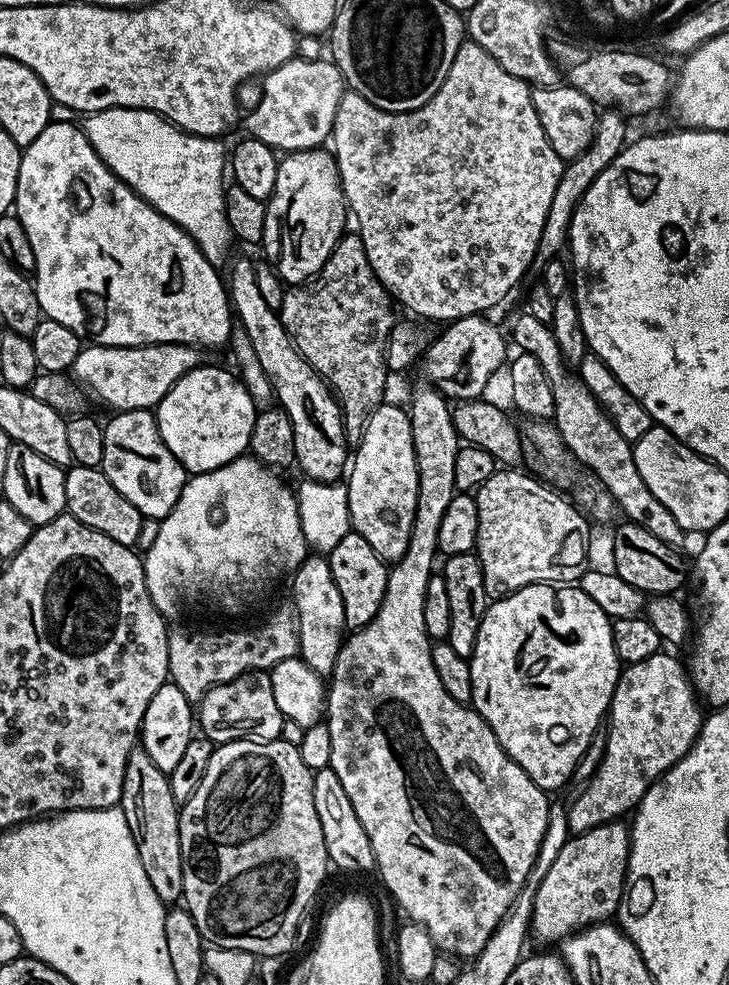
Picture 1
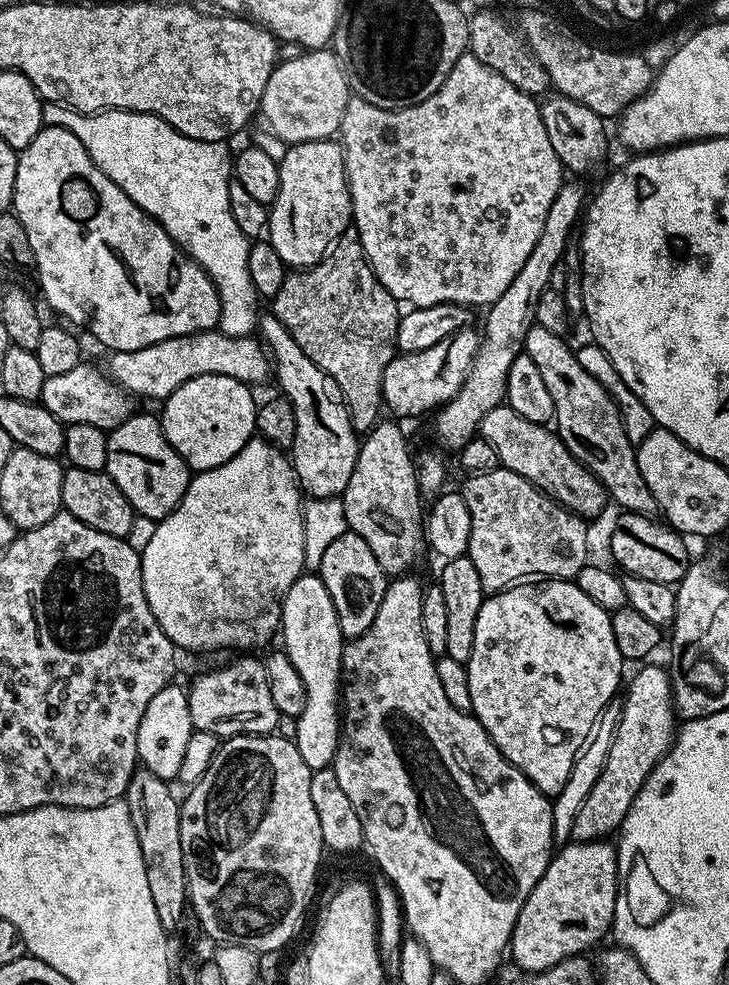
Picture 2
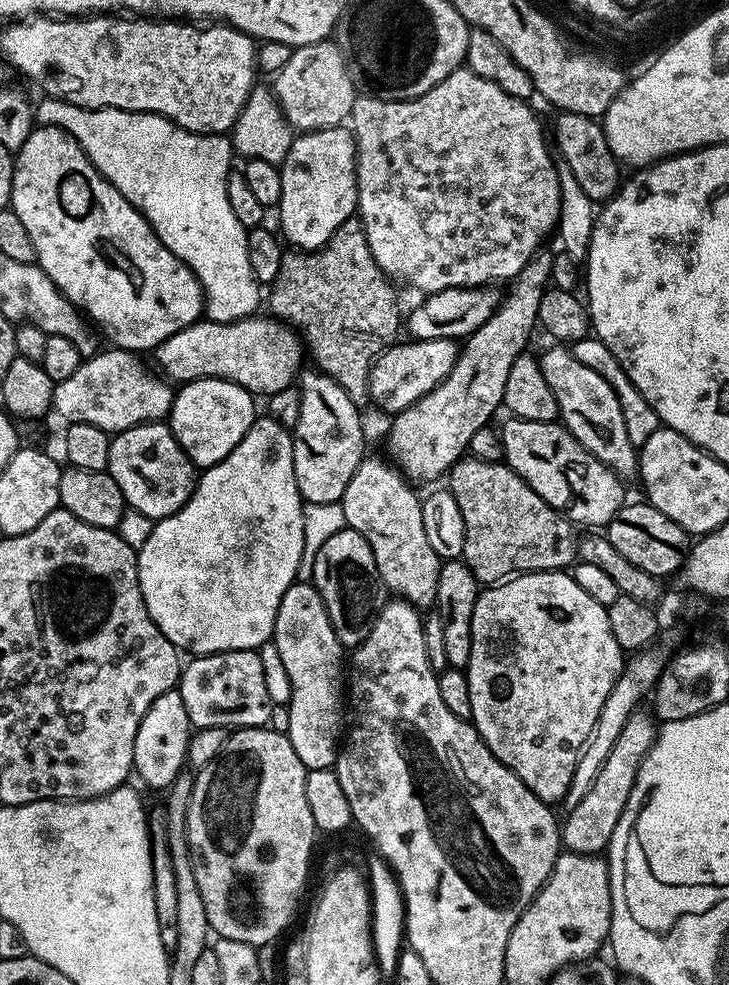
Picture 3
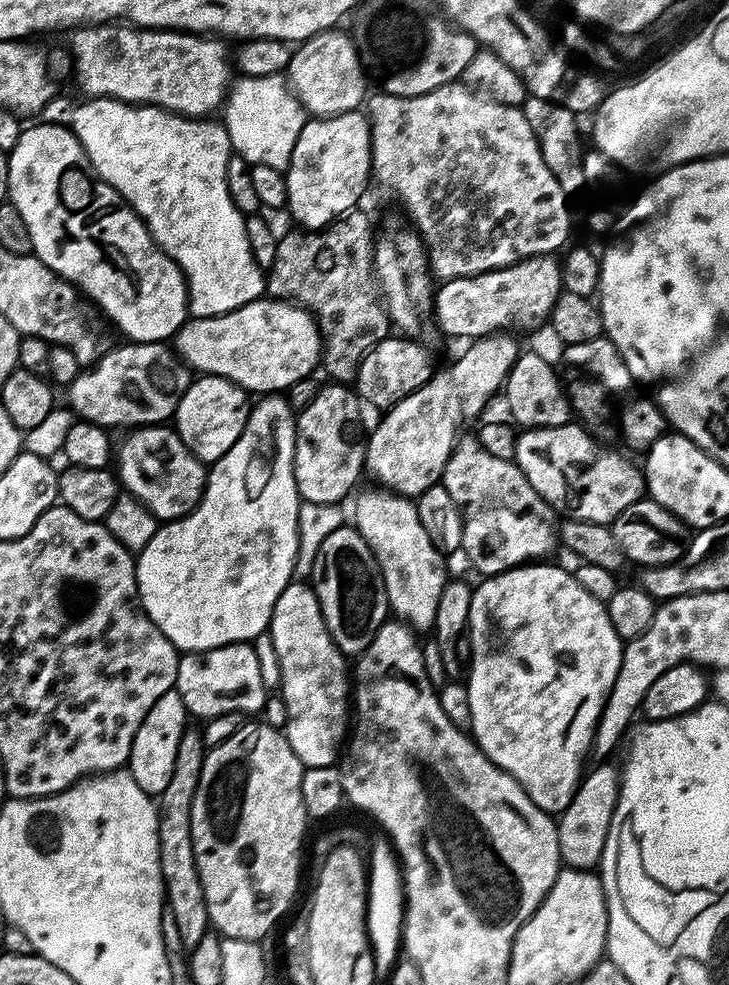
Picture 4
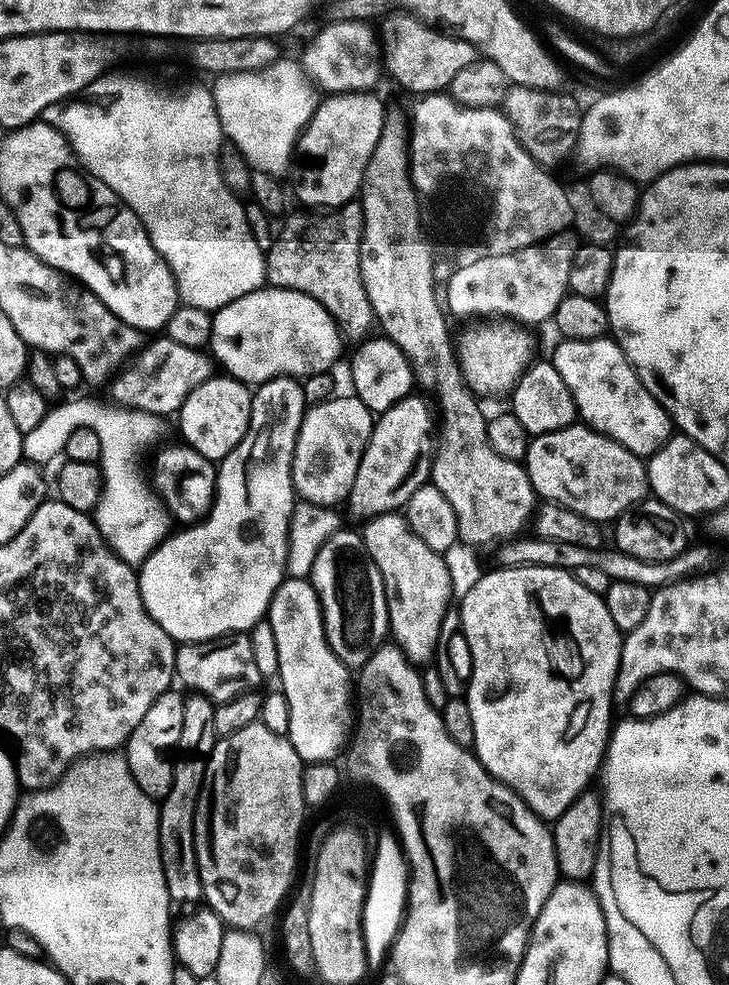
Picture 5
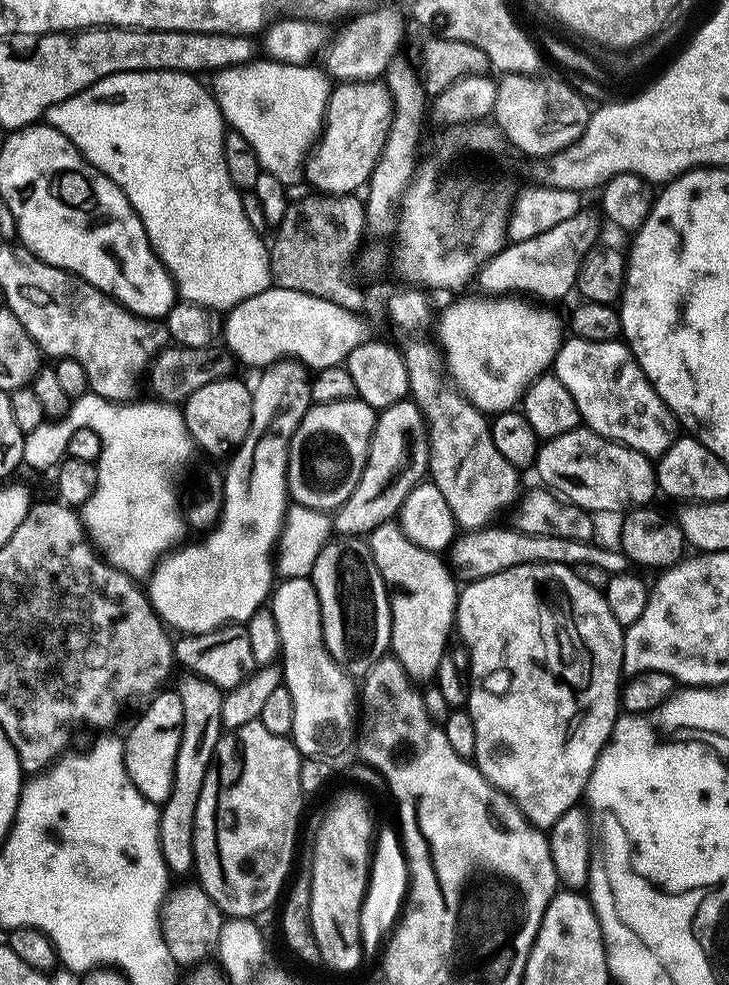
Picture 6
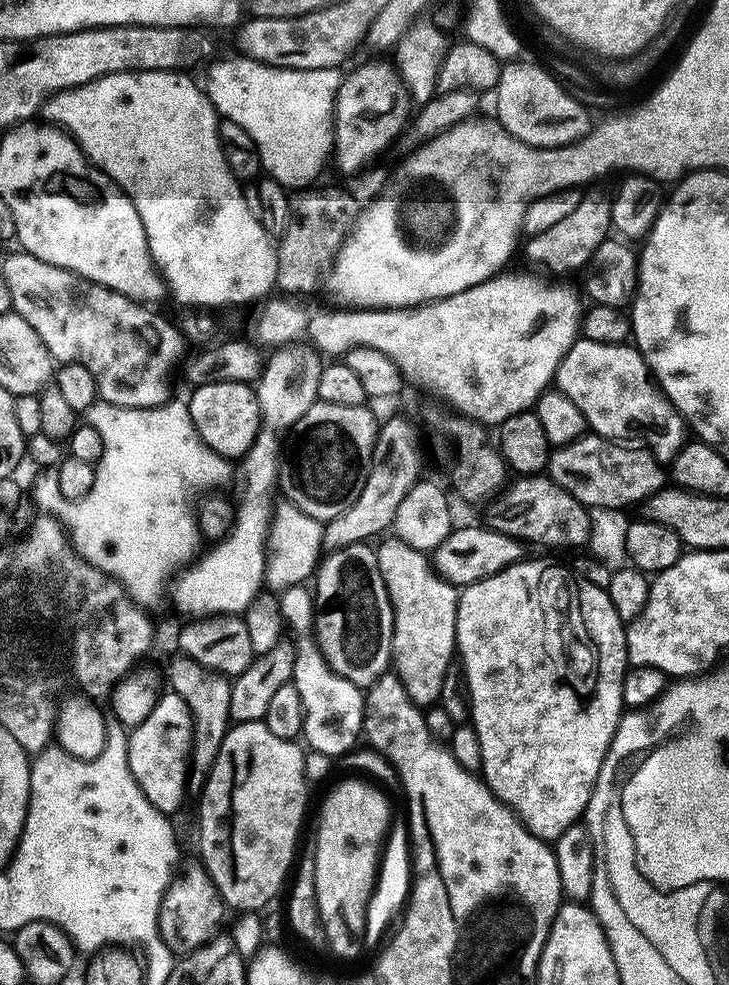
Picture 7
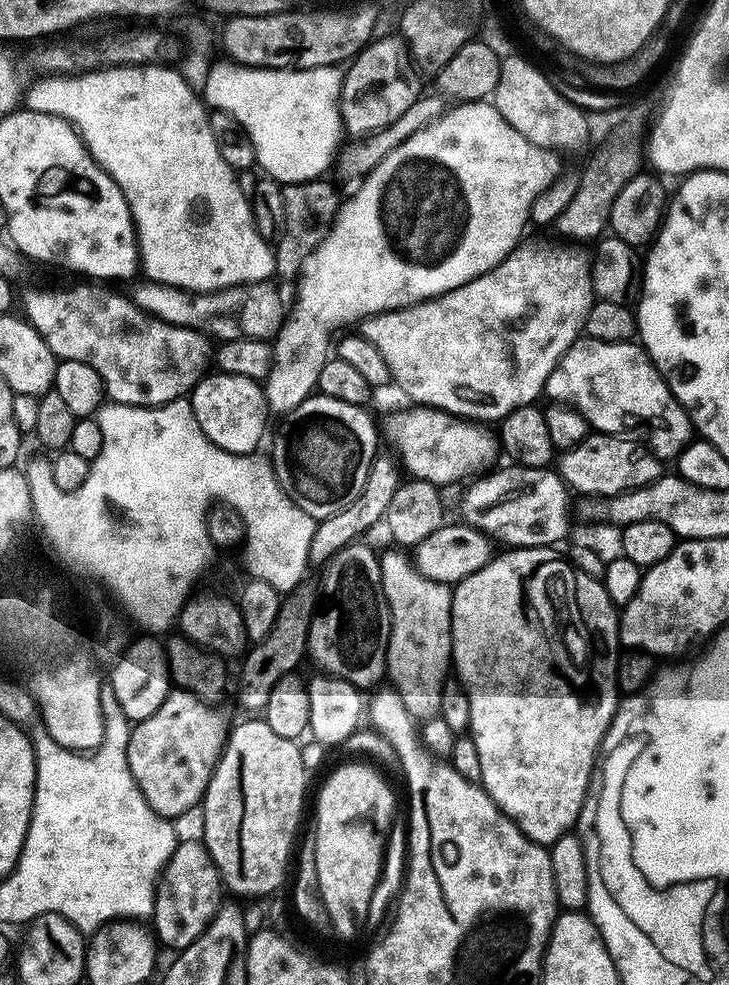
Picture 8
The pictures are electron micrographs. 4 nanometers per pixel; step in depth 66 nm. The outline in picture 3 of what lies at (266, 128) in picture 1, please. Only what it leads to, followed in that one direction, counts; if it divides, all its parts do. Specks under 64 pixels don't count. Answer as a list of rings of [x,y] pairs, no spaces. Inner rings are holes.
[[[327,39],[293,48],[292,52],[293,59],[274,76],[274,95],[286,121],[300,132],[339,127],[351,117],[353,102],[358,95],[342,49]]]

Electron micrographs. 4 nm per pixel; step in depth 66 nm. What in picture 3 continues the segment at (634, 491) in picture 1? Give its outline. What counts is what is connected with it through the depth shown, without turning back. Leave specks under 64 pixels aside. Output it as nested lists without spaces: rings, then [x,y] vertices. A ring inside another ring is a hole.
[[[552,346],[544,353],[539,353],[540,369],[554,390],[558,402],[559,423],[567,428],[568,433],[582,445],[598,462],[602,462],[621,480],[631,481],[638,472],[638,448],[630,442],[630,430],[626,430],[626,418],[620,405],[618,394],[598,370],[590,370],[586,362],[574,358],[571,347]]]

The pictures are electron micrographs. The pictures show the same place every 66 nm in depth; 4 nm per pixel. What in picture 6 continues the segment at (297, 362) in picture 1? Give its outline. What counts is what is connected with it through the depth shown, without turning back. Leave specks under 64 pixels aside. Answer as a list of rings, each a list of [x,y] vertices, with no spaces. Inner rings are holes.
[[[359,398],[313,404],[288,448],[289,497],[295,503],[327,514],[341,508],[362,478],[377,415],[377,409]]]

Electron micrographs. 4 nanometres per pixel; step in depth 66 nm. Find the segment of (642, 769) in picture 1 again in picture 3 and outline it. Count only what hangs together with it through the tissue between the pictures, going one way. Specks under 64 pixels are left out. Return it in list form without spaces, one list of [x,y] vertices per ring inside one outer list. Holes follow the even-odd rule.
[[[637,710],[630,714],[630,718],[626,718],[626,726],[622,726],[622,734],[618,734],[614,750],[606,754],[606,762],[602,762],[602,770],[598,770],[594,786],[590,786],[586,798],[582,798],[582,802],[578,802],[578,806],[574,806],[574,810],[570,810],[563,817],[560,838],[567,851],[599,856],[607,849],[614,834],[614,826],[618,826],[618,818],[622,818],[626,798],[630,798],[638,766],[642,766],[650,746],[656,741],[657,731],[658,724],[651,711]]]

